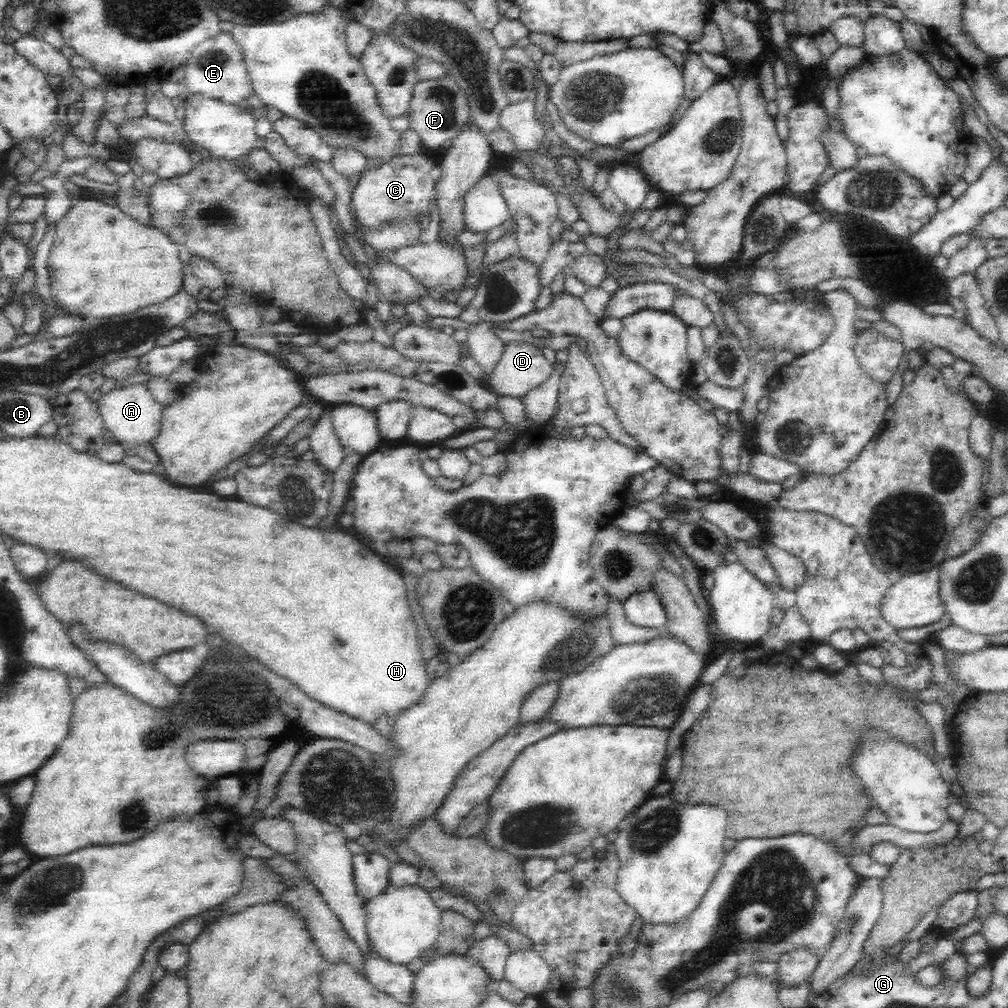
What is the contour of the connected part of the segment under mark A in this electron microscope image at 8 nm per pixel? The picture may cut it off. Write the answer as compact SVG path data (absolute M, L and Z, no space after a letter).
M142 383L120 387L102 394L96 405L103 426L108 429L113 438L122 445L122 448L140 448L153 446L162 428L163 405L156 403L148 389Z

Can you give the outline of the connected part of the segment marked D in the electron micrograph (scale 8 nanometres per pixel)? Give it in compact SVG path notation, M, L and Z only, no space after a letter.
M530 334L530 338L512 338L508 342L503 342L502 354L494 364L494 368L484 374L483 381L480 384L486 390L498 394L500 397L505 396L522 396L536 388L541 382L544 382L554 371L552 364L544 356L542 348L546 346L543 344L542 337Z

